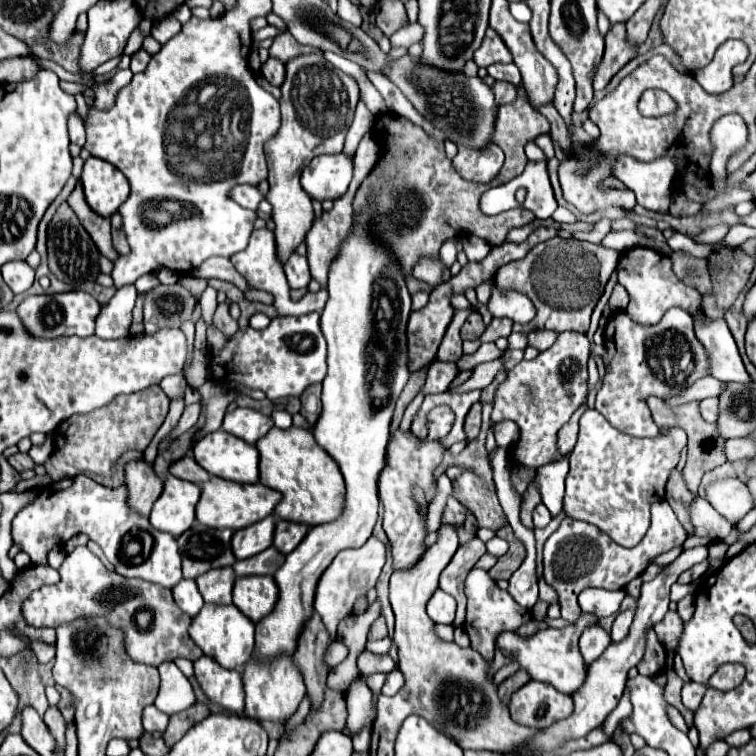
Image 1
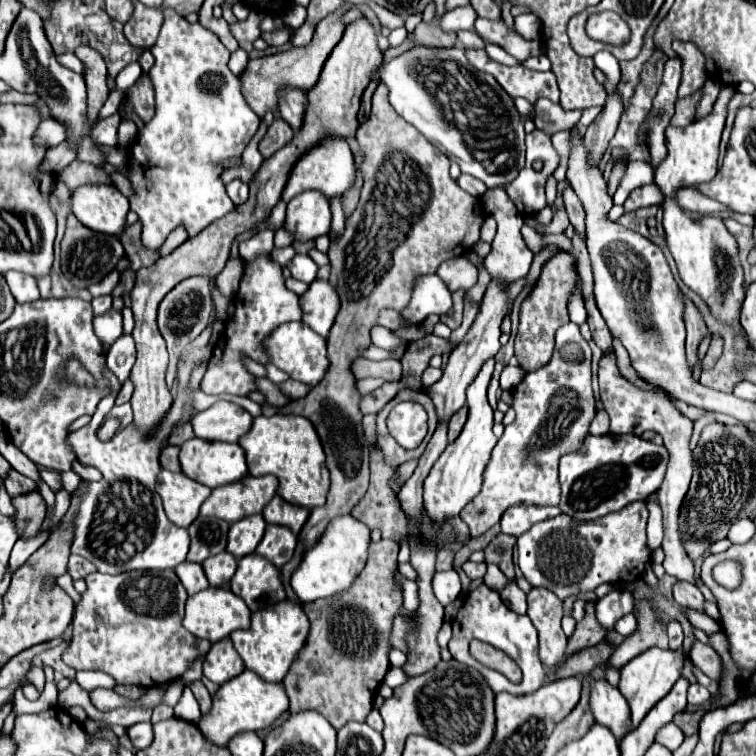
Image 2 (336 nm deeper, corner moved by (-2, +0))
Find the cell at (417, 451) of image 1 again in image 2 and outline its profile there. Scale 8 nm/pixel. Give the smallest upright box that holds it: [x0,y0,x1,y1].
[388,402,428,448]

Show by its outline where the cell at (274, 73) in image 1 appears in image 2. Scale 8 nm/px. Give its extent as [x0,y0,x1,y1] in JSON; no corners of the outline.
[280,88,306,132]

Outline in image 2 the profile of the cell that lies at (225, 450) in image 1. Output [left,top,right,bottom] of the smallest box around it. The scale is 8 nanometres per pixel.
[180,438,248,488]

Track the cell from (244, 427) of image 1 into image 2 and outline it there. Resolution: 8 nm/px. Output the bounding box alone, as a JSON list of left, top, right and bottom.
[190,402,252,442]

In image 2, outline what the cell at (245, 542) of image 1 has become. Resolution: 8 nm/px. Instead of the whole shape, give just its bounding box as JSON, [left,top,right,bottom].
[226,514,266,558]

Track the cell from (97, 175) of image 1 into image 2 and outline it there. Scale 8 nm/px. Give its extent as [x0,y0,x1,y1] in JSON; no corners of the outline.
[72,184,128,236]

